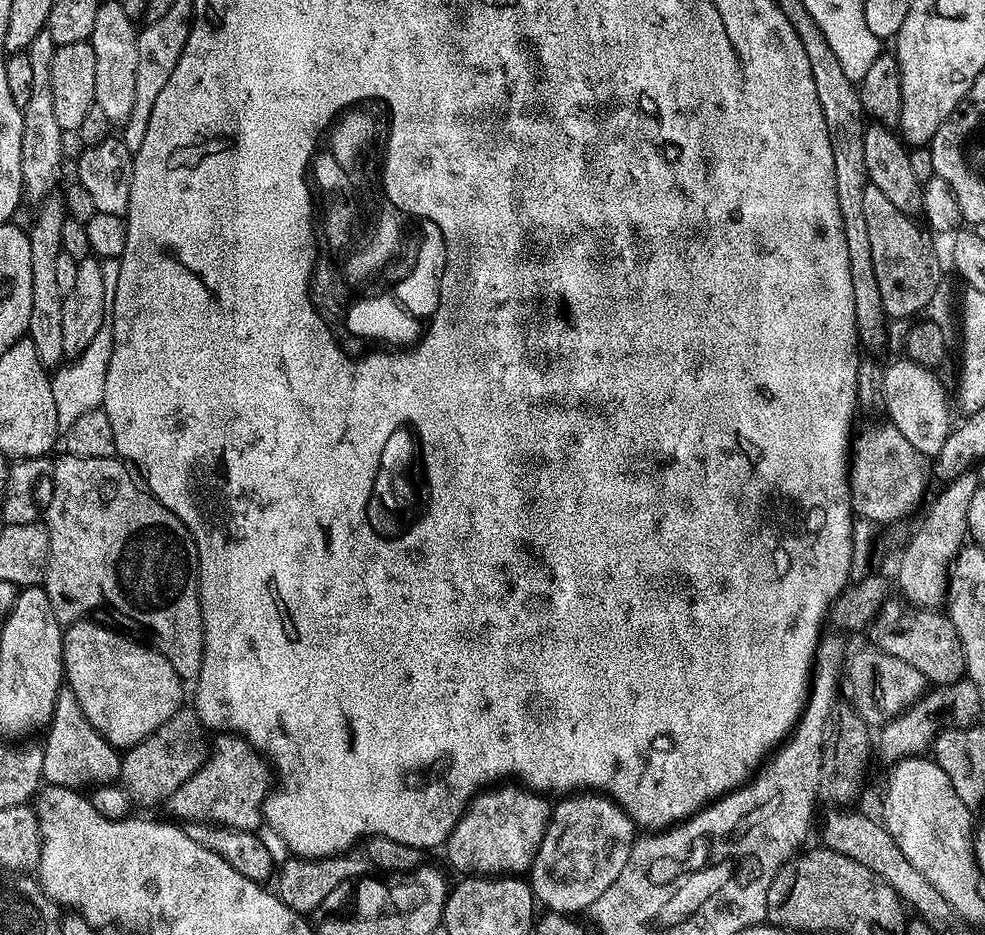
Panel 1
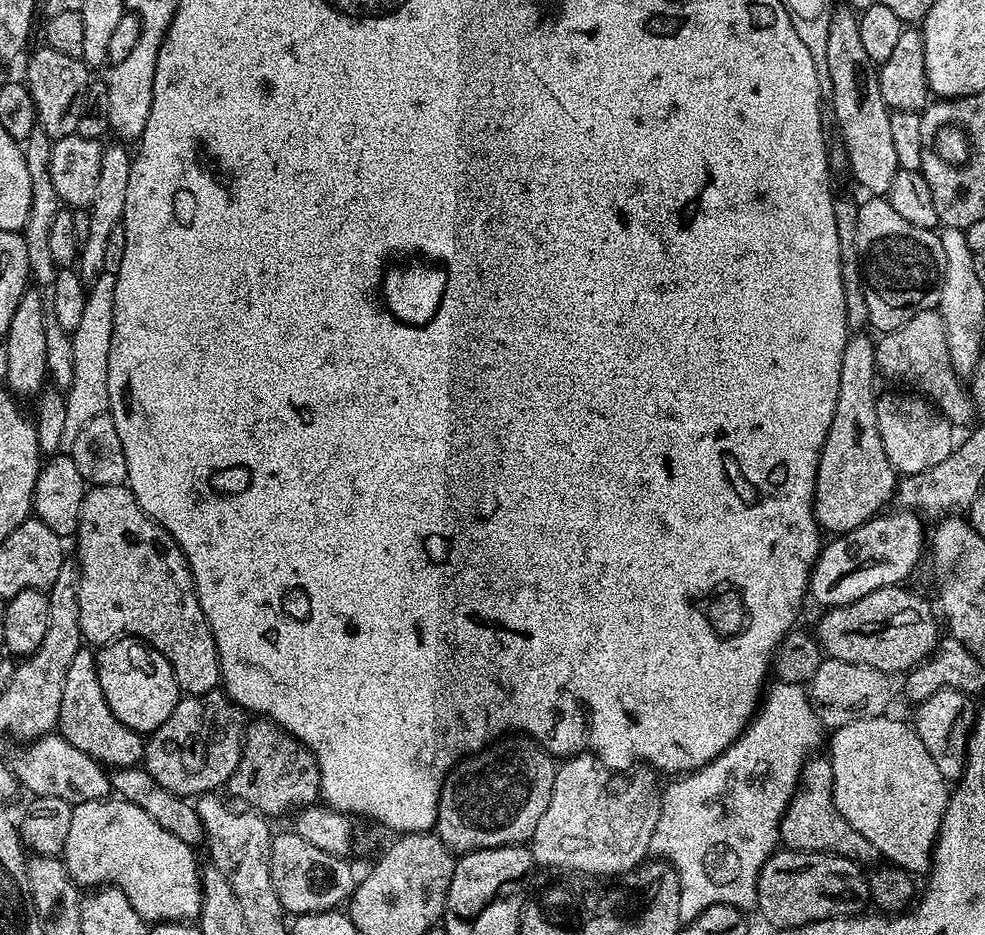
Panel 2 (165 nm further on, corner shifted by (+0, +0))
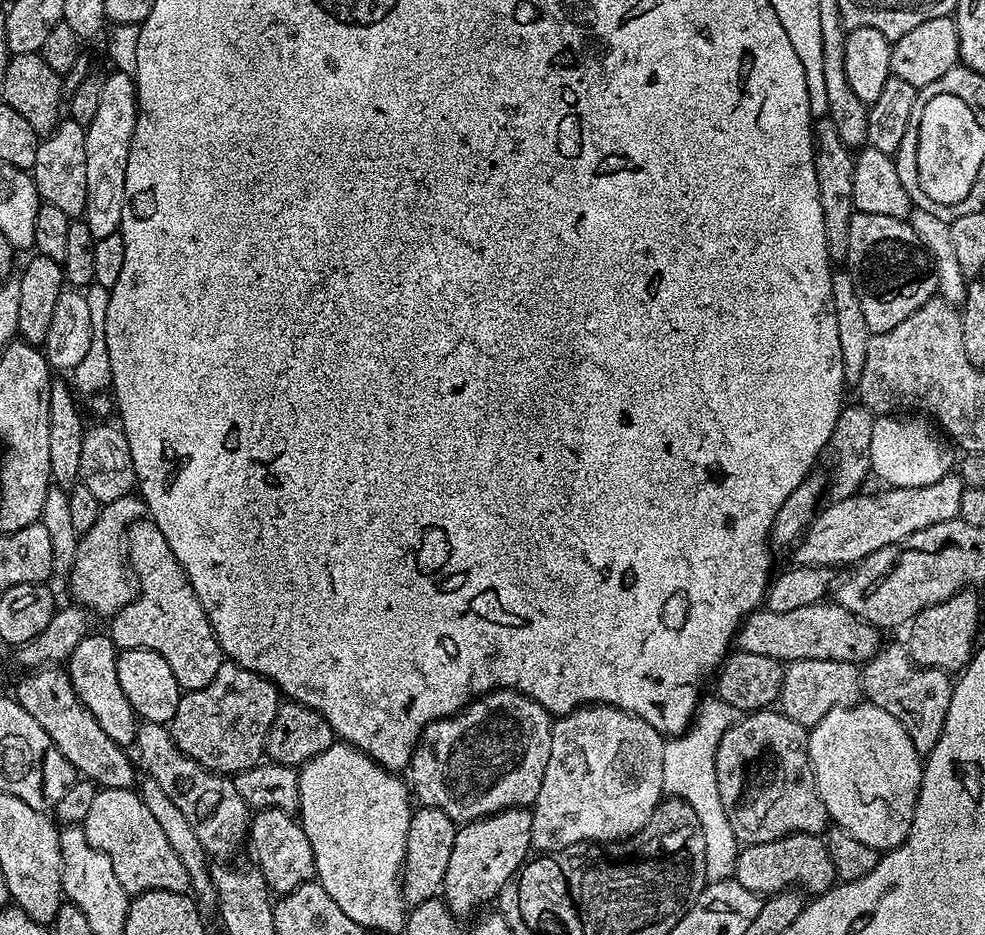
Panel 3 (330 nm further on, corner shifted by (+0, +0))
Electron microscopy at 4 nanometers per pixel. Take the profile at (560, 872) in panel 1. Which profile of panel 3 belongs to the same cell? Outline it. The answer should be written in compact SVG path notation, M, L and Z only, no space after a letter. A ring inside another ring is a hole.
M590 704L553 719L550 762L546 762L546 774L542 774L542 790L538 790L538 798L530 808L532 848L540 854L551 854L575 844L625 840L641 831L665 795L662 782L665 743L665 737L650 722L609 704Z

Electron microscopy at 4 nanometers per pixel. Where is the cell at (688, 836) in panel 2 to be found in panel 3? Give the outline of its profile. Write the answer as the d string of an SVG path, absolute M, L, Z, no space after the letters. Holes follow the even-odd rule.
M701 699L688 731L671 737L665 743L662 754L662 782L665 793L669 797L676 797L688 803L698 816L698 822L705 832L706 874L709 881L729 879L736 871L738 841L730 826L730 818L726 818L722 798L718 798L716 751L718 742L722 742L722 734L730 725L736 723L737 719L737 710L721 699Z

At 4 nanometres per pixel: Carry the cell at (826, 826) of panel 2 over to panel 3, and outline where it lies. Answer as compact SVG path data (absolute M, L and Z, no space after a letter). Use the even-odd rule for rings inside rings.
M761 710L741 715L722 734L722 742L718 742L716 751L718 798L722 798L726 818L730 818L730 826L741 845L774 842L796 832L811 836L827 833L830 817L816 789L812 765L808 762L808 733L809 729L779 710Z

